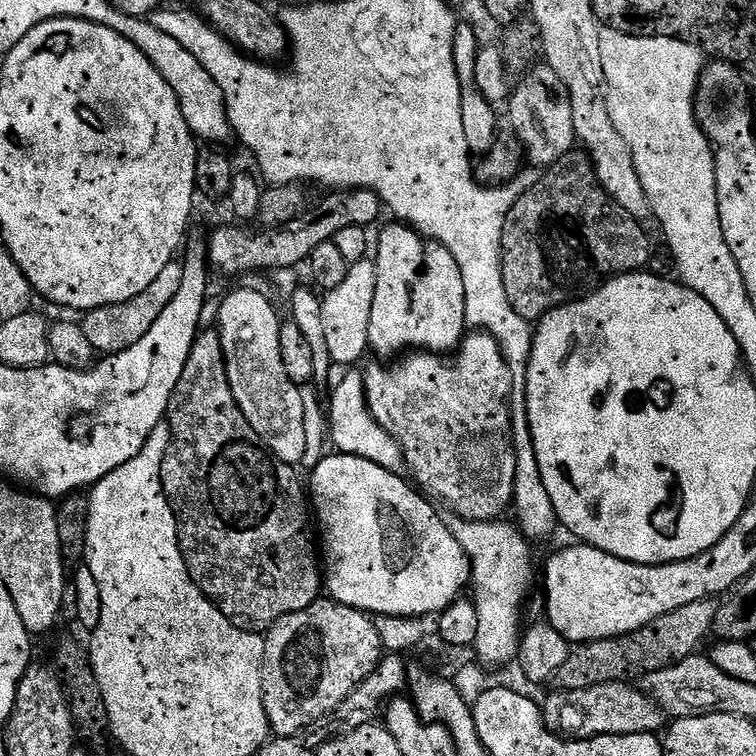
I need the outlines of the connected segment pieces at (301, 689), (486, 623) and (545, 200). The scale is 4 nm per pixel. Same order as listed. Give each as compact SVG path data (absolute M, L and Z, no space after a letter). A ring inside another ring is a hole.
M321 598L304 610L278 618L264 636L262 702L266 706L269 729L277 737L301 735L316 719L332 715L347 695L375 672L381 659L382 647L375 619L358 608Z
M450 511L442 514L443 522L450 534L454 535L472 566L472 601L478 610L478 633L473 644L481 665L502 666L517 657L520 637L520 608L532 586L534 562L532 550L525 536L507 520L480 521L464 520Z
M583 150L567 152L558 163L551 165L541 180L536 180L517 200L511 201L512 209L506 214L502 230L502 282L506 285L506 298L514 306L514 314L523 320L538 322L546 313L563 304L587 296L613 276L625 272L647 269L652 256L652 240L641 221L622 210L598 182L592 159Z

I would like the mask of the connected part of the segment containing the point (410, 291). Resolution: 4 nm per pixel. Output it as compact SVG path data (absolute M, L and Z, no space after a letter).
M391 222L380 232L380 241L375 241L374 244L374 263L376 266L376 285L374 286L374 306L370 310L370 334L368 335L368 347L374 353L377 352L377 357L380 358L392 358L397 354L403 353L405 350L423 350L425 352L435 352L437 354L448 354L453 350L459 348L461 340L464 339L466 335L466 325L468 324L468 319L464 311L466 310L466 286L462 286L462 270L458 270L458 262L454 262L454 254L450 254L450 250L446 250L446 246L442 246L436 240L427 240L424 236L421 236L420 233L415 232L412 228L408 227L407 224L401 224L399 222Z

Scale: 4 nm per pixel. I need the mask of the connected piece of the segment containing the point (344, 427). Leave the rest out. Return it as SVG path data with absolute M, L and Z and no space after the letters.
M332 363L324 382L327 387L335 388L329 404L326 404L327 435L330 437L330 444L332 442L336 447L333 449L346 456L366 458L366 462L374 462L391 472L403 473L404 452L400 444L386 430L382 430L382 426L378 426L368 408L363 371L358 368L350 369L346 364Z

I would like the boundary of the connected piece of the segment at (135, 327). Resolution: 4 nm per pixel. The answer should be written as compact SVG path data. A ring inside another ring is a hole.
M173 262L162 269L158 278L154 278L154 282L150 282L150 286L146 286L146 290L142 290L142 294L138 294L138 298L130 298L130 302L102 306L83 313L79 326L90 341L93 353L111 354L130 350L130 346L134 346L134 342L139 342L149 332L150 326L154 326L154 322L158 322L162 310L166 310L166 306L173 300L174 294L178 294L178 285L181 282L182 263Z

